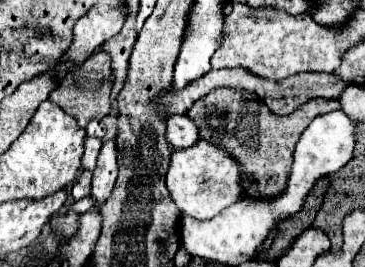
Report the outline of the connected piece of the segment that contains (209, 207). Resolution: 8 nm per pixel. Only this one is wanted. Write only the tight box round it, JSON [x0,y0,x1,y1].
[166,139,240,221]

